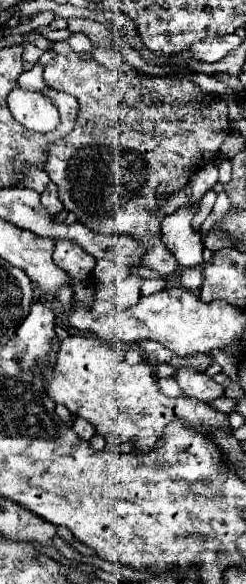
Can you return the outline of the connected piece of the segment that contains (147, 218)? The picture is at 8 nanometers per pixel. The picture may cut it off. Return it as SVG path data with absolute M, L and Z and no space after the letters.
M68 40L54 44L54 56L44 66L44 80L50 88L62 90L76 96L80 110L74 130L54 140L48 146L48 160L44 170L56 186L58 196L64 208L78 216L78 222L88 230L104 236L124 234L144 246L144 254L138 264L150 268L158 274L160 280L168 280L174 272L180 270L180 264L174 254L160 240L160 216L154 216L152 210L166 204L166 200L184 190L190 176L198 172L204 164L220 156L220 146L230 134L228 106L218 94L204 92L196 82L184 76L152 76L138 72L136 68L122 64L122 68L110 70L98 64L94 58L80 58L68 44Z

